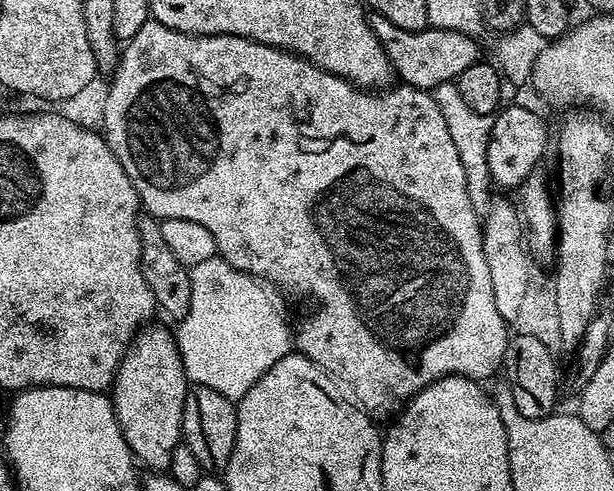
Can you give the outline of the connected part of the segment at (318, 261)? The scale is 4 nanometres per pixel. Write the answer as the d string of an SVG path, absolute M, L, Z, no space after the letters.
M150 18L143 22L143 27L135 34L135 38L124 41L120 49L120 60L115 71L112 73L113 81L109 84L109 93L105 96L105 109L101 112L101 124L105 140L109 144L109 149L119 158L119 166L131 178L131 182L137 191L137 197L141 200L142 209L148 215L156 216L158 221L167 218L187 218L187 222L199 222L199 226L204 226L211 233L211 238L215 238L217 256L227 261L231 266L235 266L240 272L247 272L258 281L266 282L270 280L277 288L282 288L285 292L298 292L301 296L314 296L317 299L317 313L302 326L296 329L295 344L299 347L300 355L305 356L311 362L315 362L322 370L329 373L334 380L340 382L351 393L352 399L364 411L374 417L392 417L400 413L401 409L409 403L413 397L418 396L428 384L434 384L444 376L466 376L468 380L485 382L485 379L493 371L502 367L505 351L509 345L511 335L510 329L507 330L507 322L495 310L495 294L491 290L491 274L487 271L487 258L483 258L483 242L481 241L482 217L475 214L475 206L471 206L471 198L467 198L467 178L463 174L463 162L459 162L459 154L455 150L455 142L451 142L451 130L447 130L447 122L443 122L443 114L439 114L439 106L435 106L432 95L424 88L413 88L410 84L398 83L394 86L386 87L384 90L370 90L367 88L357 88L350 80L339 78L319 66L315 66L310 60L304 60L294 52L284 52L282 48L272 48L266 44L260 44L254 40L248 40L242 36L192 36L183 34L179 30L171 30L171 26L163 26L157 20Z

